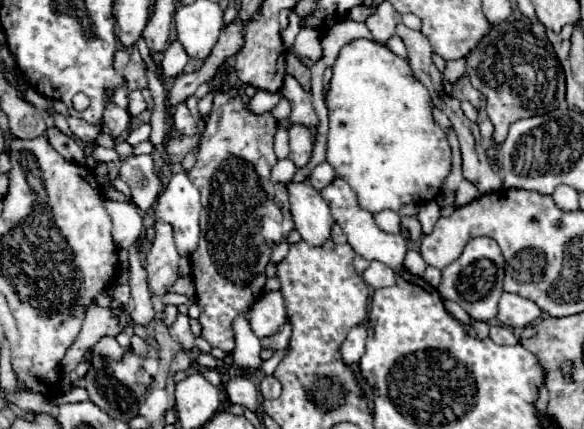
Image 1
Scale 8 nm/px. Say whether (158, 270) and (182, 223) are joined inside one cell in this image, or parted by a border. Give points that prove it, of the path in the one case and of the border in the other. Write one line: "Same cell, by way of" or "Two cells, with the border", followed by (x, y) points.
Two cells, with the border (158, 221), (168, 222), (169, 224), (172, 224), (174, 230), (175, 246), (177, 247), (177, 252), (180, 254), (180, 257)

